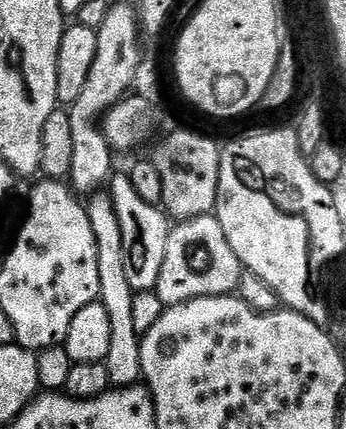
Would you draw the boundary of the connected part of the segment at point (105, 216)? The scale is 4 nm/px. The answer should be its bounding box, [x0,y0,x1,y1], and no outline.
[85,191,142,389]

